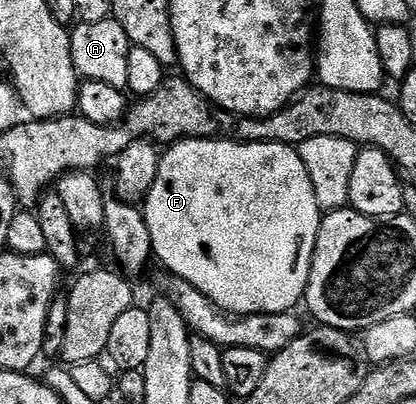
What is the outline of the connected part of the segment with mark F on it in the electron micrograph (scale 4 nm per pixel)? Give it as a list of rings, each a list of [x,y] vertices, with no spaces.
[[[180,140],[179,143],[170,145],[162,153],[159,169],[157,170],[157,178],[153,182],[153,186],[149,190],[145,201],[145,215],[147,225],[149,226],[149,234],[153,238],[153,256],[156,261],[160,260],[165,267],[171,271],[172,277],[189,282],[197,290],[201,290],[201,294],[205,294],[211,301],[223,309],[228,314],[235,316],[248,316],[249,314],[277,314],[278,312],[292,311],[296,306],[295,303],[302,301],[307,294],[307,283],[309,282],[309,274],[311,273],[311,263],[313,262],[313,250],[317,246],[317,234],[319,233],[319,222],[321,219],[321,209],[317,202],[317,194],[313,194],[313,182],[309,178],[309,170],[305,170],[305,162],[301,162],[298,151],[289,144],[241,144],[233,140]]]

